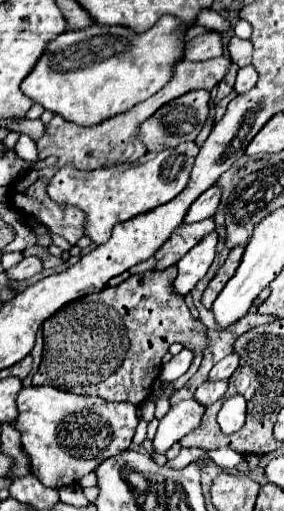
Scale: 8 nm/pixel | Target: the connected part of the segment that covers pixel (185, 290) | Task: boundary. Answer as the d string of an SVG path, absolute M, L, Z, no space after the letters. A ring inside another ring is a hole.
M217 232L207 234L197 246L193 246L187 256L183 256L177 262L177 278L173 282L175 294L189 294L195 284L207 274L213 258L215 258L215 244L217 244Z

